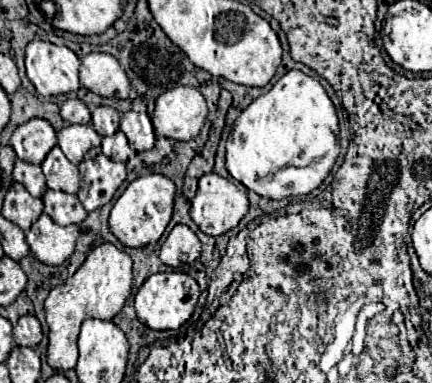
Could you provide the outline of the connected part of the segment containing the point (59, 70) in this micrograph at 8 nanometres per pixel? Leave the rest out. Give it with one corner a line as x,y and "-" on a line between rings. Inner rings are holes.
34,39
26,47
26,73
42,97
78,91
80,59
68,47

